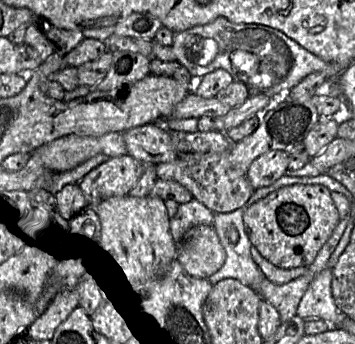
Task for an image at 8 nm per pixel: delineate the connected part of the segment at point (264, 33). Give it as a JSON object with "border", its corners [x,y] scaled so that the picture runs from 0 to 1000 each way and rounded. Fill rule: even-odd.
{"border":[[[631,49],[493,93],[485,145],[496,177],[549,230],[563,230],[608,201],[631,201],[662,235],[687,241],[707,273],[735,270],[763,288],[789,288],[854,227],[921,195],[921,180],[789,87],[741,70],[656,67]]]}

